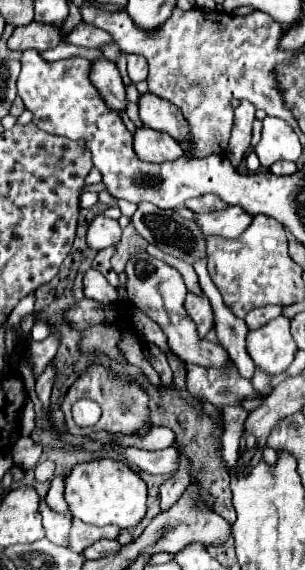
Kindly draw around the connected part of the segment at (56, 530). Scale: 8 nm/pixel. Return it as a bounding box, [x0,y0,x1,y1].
[40,499,70,547]

